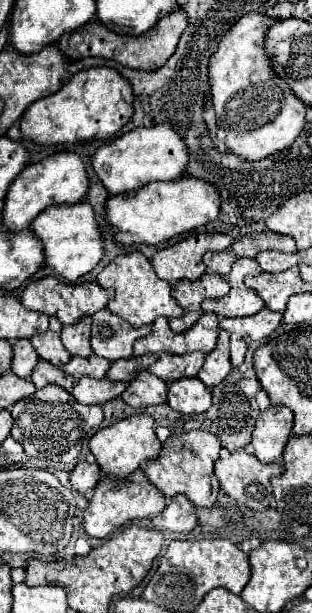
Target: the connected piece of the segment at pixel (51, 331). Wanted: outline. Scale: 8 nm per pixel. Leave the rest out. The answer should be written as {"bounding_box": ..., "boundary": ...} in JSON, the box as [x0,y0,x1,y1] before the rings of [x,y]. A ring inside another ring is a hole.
{"bounding_box":[30,316,70,368],"boundary":[[[50,316],[48,330],[42,332],[42,334],[34,334],[30,338],[38,356],[42,360],[48,360],[50,364],[54,364],[58,368],[70,360],[70,354],[66,352],[66,348],[60,342],[60,330],[62,330],[62,322],[58,322],[58,318]]]}

